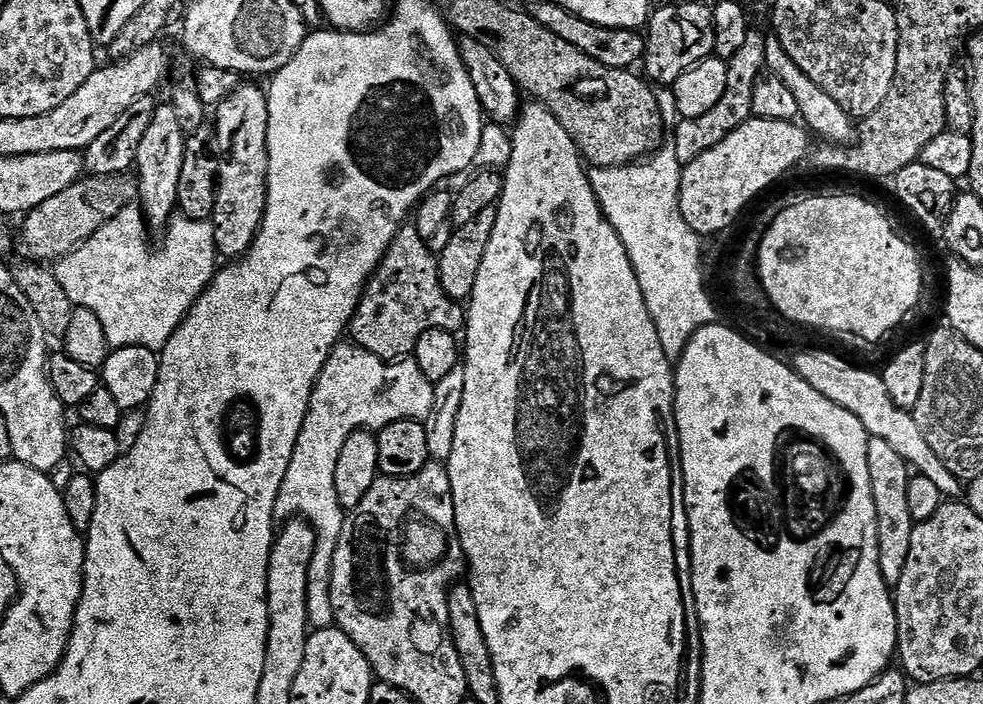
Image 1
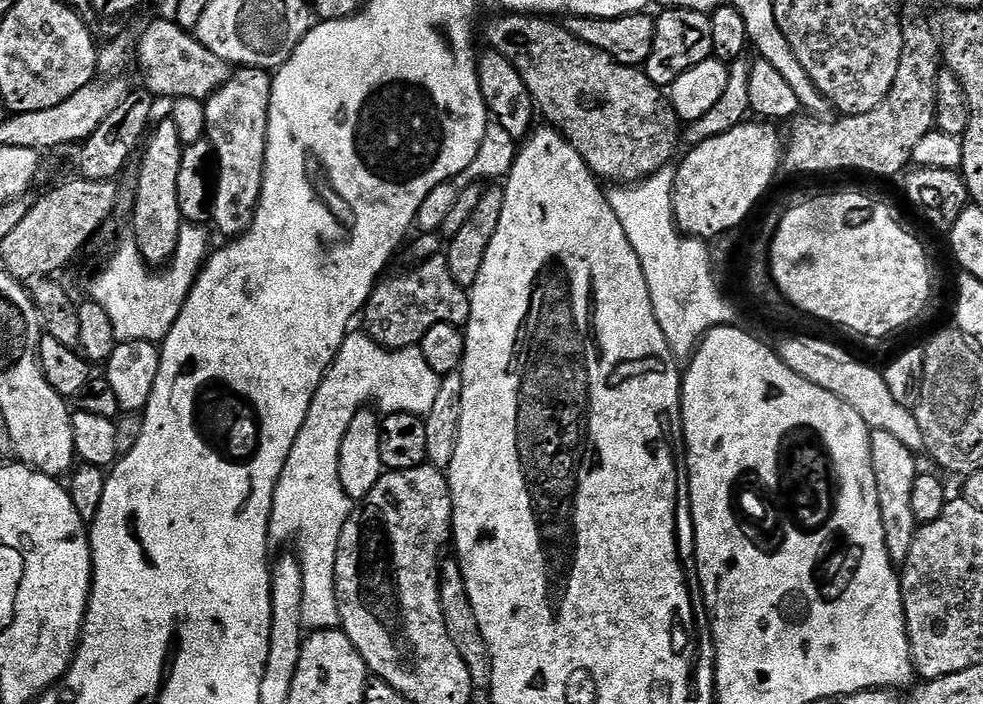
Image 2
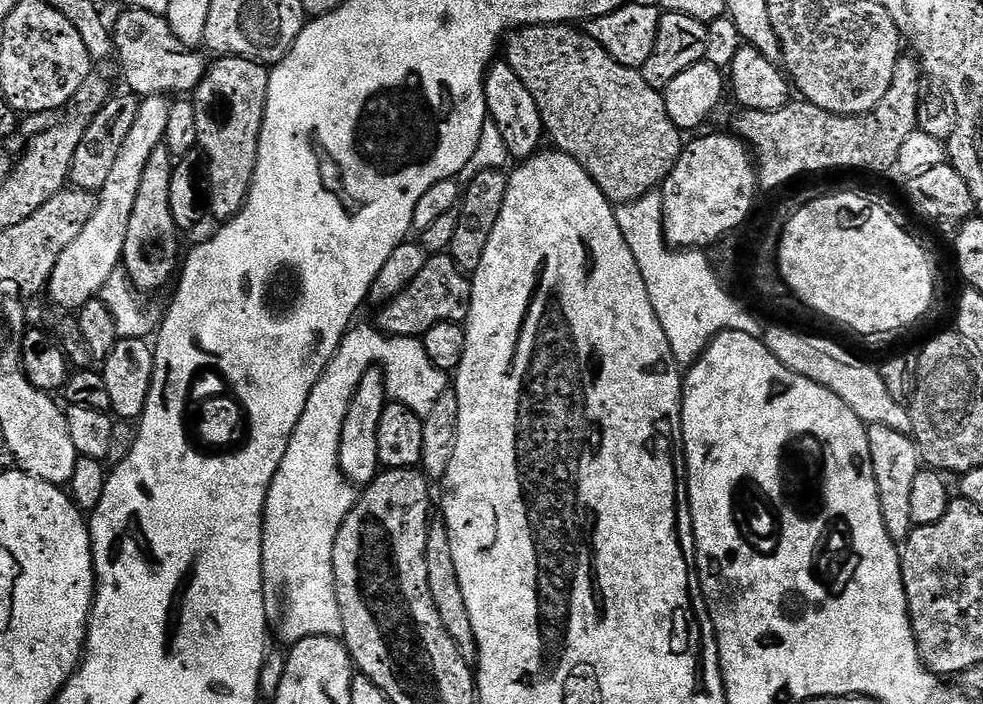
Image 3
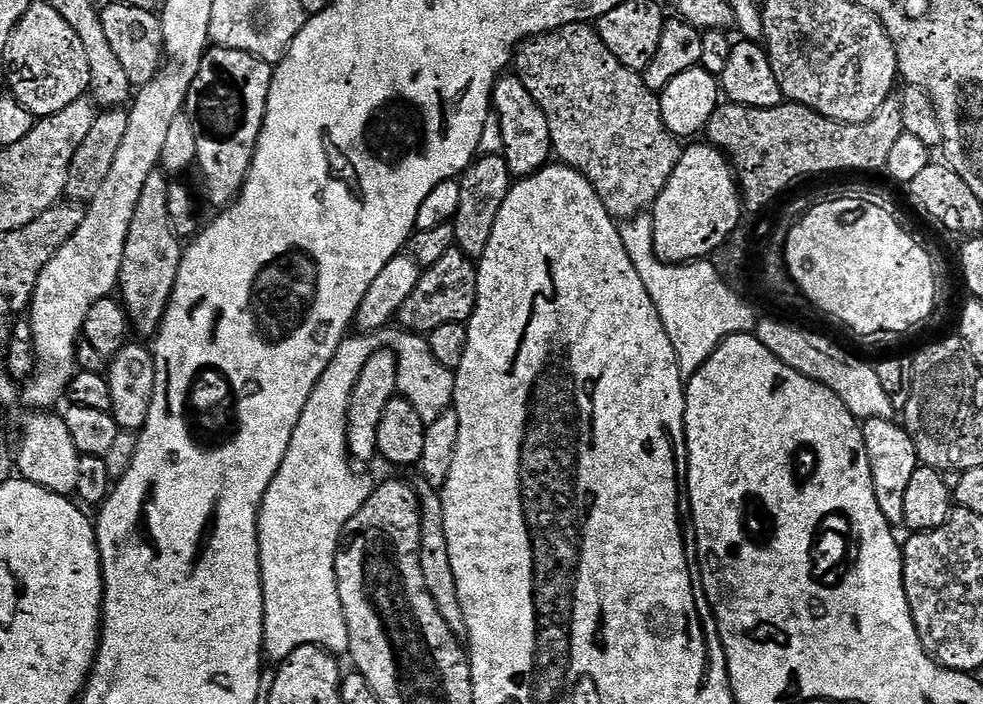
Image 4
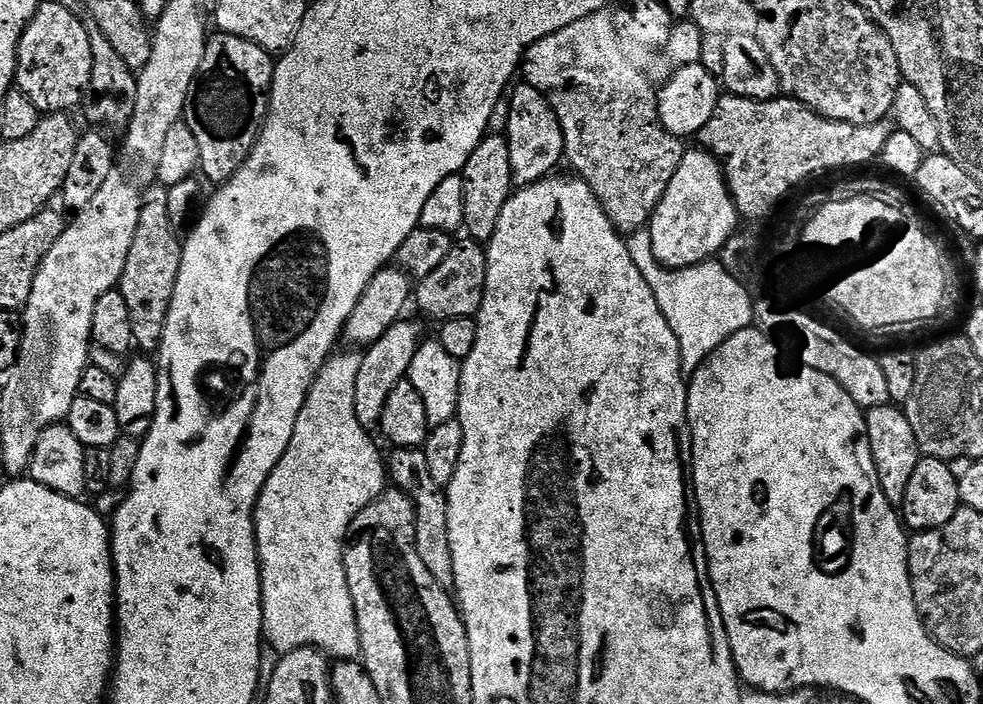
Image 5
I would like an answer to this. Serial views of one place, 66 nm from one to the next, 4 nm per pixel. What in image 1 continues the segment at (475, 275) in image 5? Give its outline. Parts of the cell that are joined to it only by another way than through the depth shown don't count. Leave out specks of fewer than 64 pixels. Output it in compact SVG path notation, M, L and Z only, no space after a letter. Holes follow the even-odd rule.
M405 223L400 229L385 254L383 262L376 268L371 280L360 295L360 305L352 316L350 340L358 348L366 349L370 354L389 362L411 357L418 346L418 338L426 330L446 330L459 333L466 324L466 308L463 303L452 300L442 290L440 281L440 262L428 249L428 241L418 234L415 223Z

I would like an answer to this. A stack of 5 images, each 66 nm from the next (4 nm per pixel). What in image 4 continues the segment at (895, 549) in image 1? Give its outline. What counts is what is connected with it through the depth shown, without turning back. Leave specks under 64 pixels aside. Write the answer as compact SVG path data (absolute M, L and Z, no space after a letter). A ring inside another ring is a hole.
M870 418L863 421L862 427L878 506L882 514L886 514L889 524L900 526L904 524L906 514L906 490L910 487L910 478L914 478L914 470L921 467L921 463L914 446L914 438L903 423L896 421L895 424L894 421L892 418Z

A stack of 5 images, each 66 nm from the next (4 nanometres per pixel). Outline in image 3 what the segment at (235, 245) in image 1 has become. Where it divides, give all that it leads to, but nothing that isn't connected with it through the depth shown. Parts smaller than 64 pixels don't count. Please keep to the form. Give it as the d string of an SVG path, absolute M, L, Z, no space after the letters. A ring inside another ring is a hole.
M220 56L213 60L216 61L207 65L202 82L191 93L190 115L198 126L198 145L206 161L208 201L213 217L227 222L244 209L250 194L268 101L269 69L245 56Z

